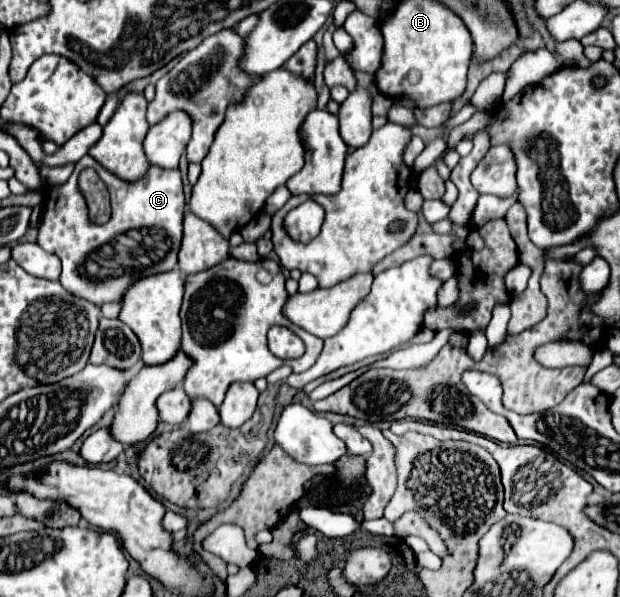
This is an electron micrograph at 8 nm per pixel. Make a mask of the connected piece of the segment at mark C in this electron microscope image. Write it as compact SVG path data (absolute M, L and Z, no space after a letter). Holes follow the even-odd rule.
M90 155L80 159L70 179L62 185L54 185L44 191L42 219L38 225L38 245L60 257L62 275L60 283L66 291L82 297L94 305L122 301L124 293L138 279L158 275L176 269L178 251L182 243L182 221L184 221L184 191L178 169L150 167L138 183L126 183L106 171ZM86 167L96 169L100 179L110 191L112 219L104 225L94 225L86 215L86 201L78 191L78 173ZM148 229L148 233L126 233L126 231Z

